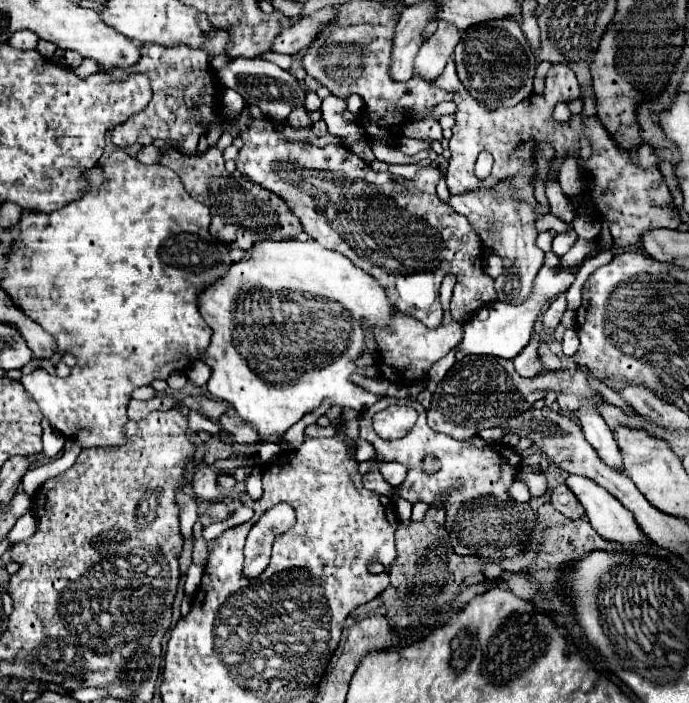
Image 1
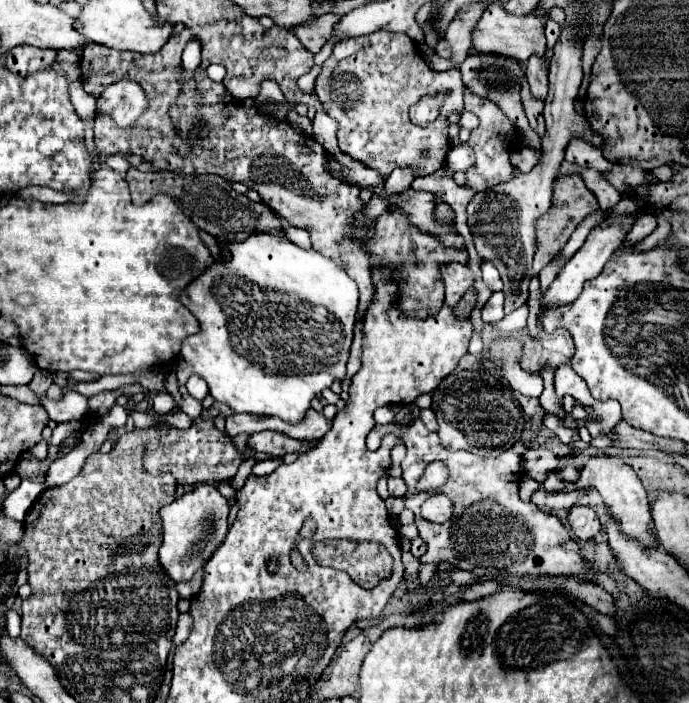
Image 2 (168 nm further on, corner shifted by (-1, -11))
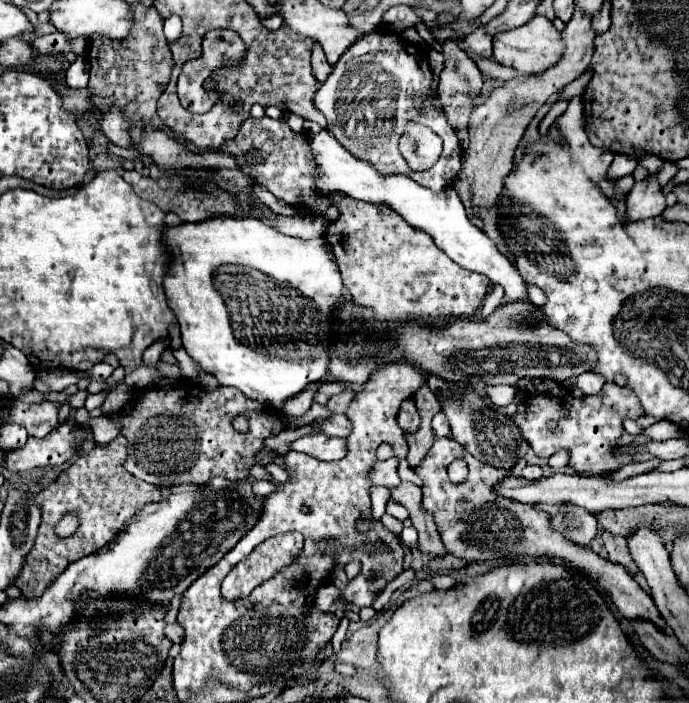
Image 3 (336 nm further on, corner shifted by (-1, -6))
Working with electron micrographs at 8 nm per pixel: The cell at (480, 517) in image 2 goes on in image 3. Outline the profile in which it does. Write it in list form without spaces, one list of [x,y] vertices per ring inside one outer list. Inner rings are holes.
[[[435,435],[427,457],[413,469],[415,475],[423,481],[423,501],[421,507],[433,513],[435,525],[439,529],[441,541],[447,553],[465,559],[465,561],[497,561],[497,559],[523,559],[523,557],[549,557],[549,559],[563,559],[569,563],[571,569],[589,577],[599,591],[609,595],[613,605],[619,613],[627,619],[647,619],[653,621],[659,629],[665,629],[665,621],[661,619],[651,595],[647,595],[633,577],[625,571],[625,567],[615,565],[597,553],[565,539],[551,523],[549,513],[541,511],[535,505],[519,503],[513,499],[499,497],[495,493],[495,485],[509,473],[507,469],[497,469],[493,465],[481,463],[473,459],[457,441],[449,437]],[[455,457],[463,457],[469,465],[469,477],[453,485],[447,477],[447,467]]]

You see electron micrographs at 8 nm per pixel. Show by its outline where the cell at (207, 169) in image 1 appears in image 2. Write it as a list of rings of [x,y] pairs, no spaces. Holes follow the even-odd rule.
[[[135,168],[127,170],[125,180],[129,180],[133,204],[141,206],[151,196],[163,192],[175,200],[175,204],[181,208],[181,212],[197,228],[209,232],[217,240],[243,242],[257,232],[265,232],[265,234],[273,234],[273,236],[285,236],[279,220],[275,218],[275,214],[267,206],[257,204],[257,202],[249,200],[247,196],[235,192],[233,186],[225,180],[219,180],[213,176],[211,178],[209,176],[187,176],[187,174],[179,174],[179,172],[139,172]]]

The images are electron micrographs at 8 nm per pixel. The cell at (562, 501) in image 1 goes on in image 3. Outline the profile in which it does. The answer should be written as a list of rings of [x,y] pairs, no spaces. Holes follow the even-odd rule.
[[[561,505],[559,513],[553,517],[553,525],[577,545],[587,547],[591,539],[597,535],[597,517],[575,505]]]

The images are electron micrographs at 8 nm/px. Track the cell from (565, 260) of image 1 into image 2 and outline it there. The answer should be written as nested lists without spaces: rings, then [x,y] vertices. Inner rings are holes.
[[[644,211],[639,214],[637,217],[633,228],[627,235],[627,238],[623,241],[622,247],[629,247],[642,239],[646,236],[651,234],[657,227],[657,220],[654,215],[648,213],[648,211]]]

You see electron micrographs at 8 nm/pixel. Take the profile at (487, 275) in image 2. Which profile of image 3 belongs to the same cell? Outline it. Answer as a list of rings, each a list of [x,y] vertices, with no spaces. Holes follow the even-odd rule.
[[[327,129],[319,131],[317,135],[311,135],[309,145],[313,149],[315,163],[319,165],[323,175],[317,181],[319,191],[323,193],[341,191],[353,199],[393,207],[393,211],[399,211],[399,215],[411,227],[429,233],[435,245],[441,251],[445,251],[455,263],[459,263],[469,271],[483,273],[491,279],[491,283],[501,285],[509,301],[527,297],[527,283],[523,281],[519,271],[511,265],[511,261],[503,253],[499,253],[499,249],[491,243],[491,239],[479,227],[473,225],[453,187],[445,187],[439,193],[435,193],[435,191],[429,191],[429,187],[421,187],[419,183],[415,183],[405,175],[381,175],[381,171],[377,171],[371,163],[365,163],[353,157],[349,151],[345,151],[345,147],[341,147],[341,143],[337,143],[337,139],[333,139],[333,135],[329,135]]]

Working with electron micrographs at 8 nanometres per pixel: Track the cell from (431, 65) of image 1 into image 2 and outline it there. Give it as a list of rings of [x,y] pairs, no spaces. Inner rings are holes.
[[[487,2],[469,4],[469,6],[461,8],[461,12],[457,12],[455,18],[449,22],[449,26],[445,30],[445,40],[451,44],[451,52],[453,52],[451,62],[455,66],[467,58],[467,50],[471,48],[471,34],[477,26],[477,20],[485,12],[485,6],[489,6],[489,4]]]

